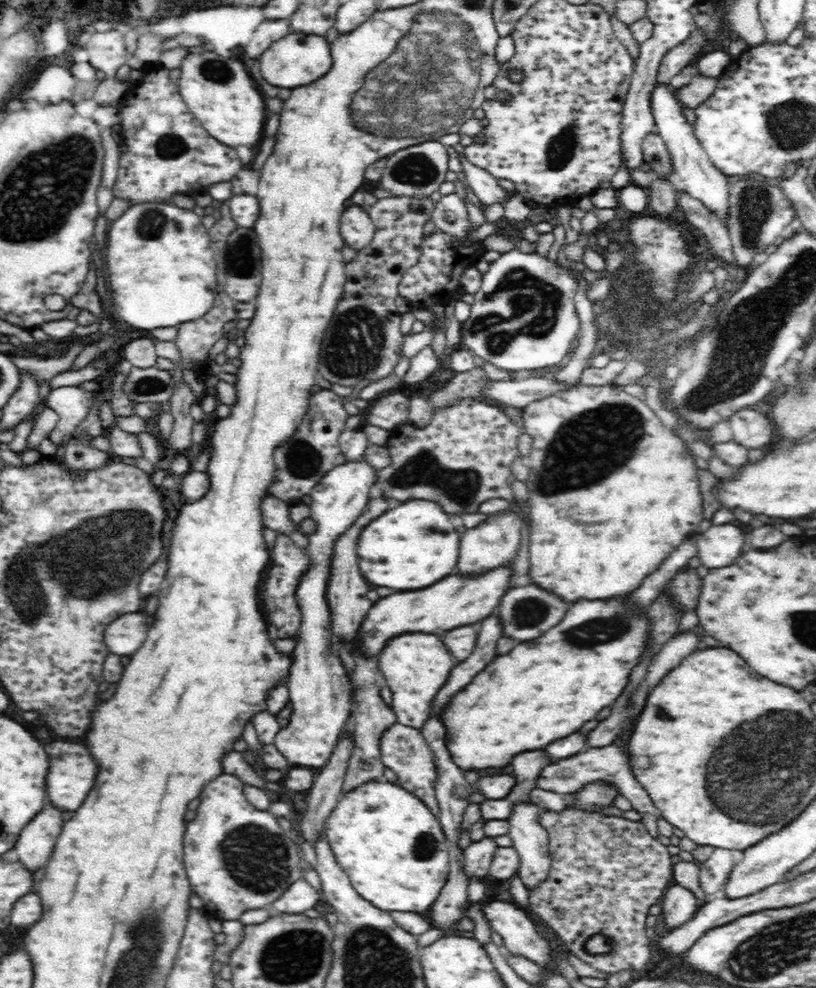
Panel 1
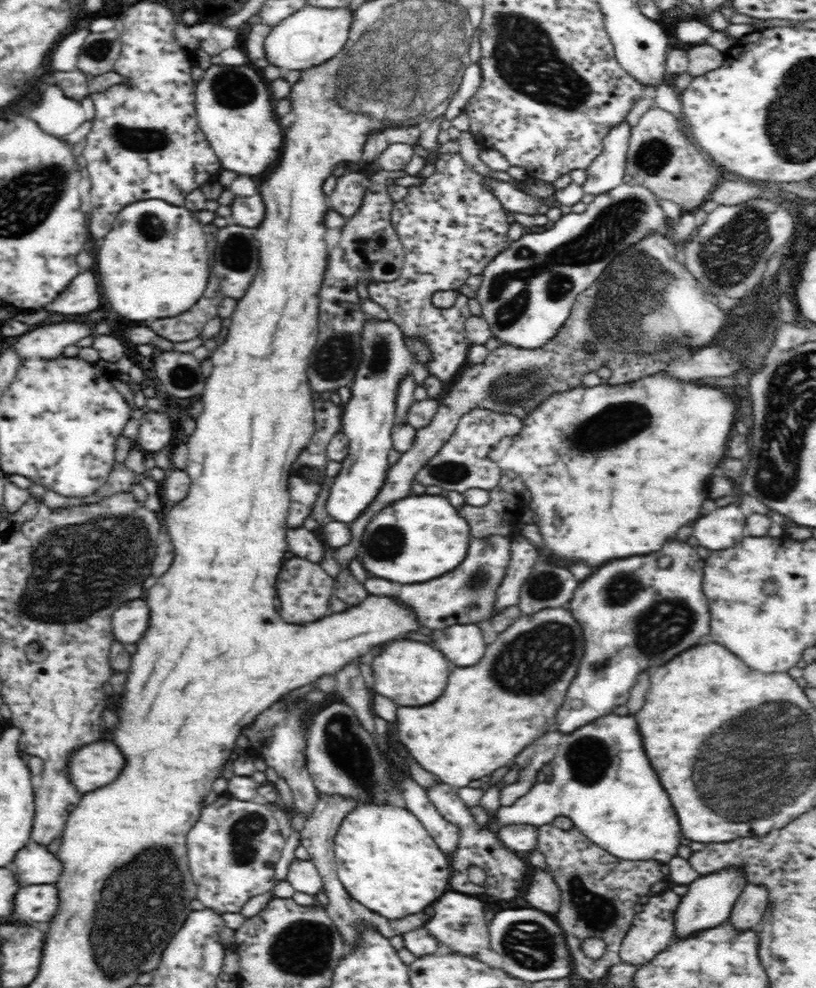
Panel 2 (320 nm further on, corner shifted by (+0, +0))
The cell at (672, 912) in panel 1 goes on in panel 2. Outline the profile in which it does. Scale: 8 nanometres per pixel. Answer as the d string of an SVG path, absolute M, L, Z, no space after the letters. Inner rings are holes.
M667 889L658 894L652 894L644 904L643 910L634 916L632 927L622 940L618 955L620 963L634 965L636 968L650 962L659 952L666 950L674 941L674 912L680 904L681 896Z

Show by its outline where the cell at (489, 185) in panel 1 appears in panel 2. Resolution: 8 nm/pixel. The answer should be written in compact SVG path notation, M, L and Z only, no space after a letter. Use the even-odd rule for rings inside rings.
M487 178L487 182L489 182L489 186L491 186L496 198L507 211L518 214L537 213L540 203L532 197L532 194L529 195L524 191L520 191L520 189L516 189L506 181Z

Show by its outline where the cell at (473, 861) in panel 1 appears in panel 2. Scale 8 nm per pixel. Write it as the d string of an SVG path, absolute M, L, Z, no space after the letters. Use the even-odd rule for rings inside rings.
M615 713L607 714L592 720L592 722L587 723L585 726L582 726L578 732L566 733L574 734L574 736L562 736L557 750L555 751L554 759L551 761L552 764L552 780L536 782L534 787L524 796L521 797L517 802L514 802L512 806L501 806L493 814L494 820L493 825L497 830L498 827L506 827L506 824L532 824L534 826L541 827L545 824L553 824L554 819L559 816L566 816L570 818L573 822L573 825L580 829L591 841L594 841L594 844L602 847L604 850L608 851L612 856L621 858L624 861L644 861L644 860L656 860L662 862L663 864L669 865L672 858L678 856L679 846L685 843L685 838L683 832L681 831L681 826L679 826L678 815L675 814L675 808L670 804L670 798L666 796L666 792L662 792L662 784L654 772L654 768L650 768L650 762L644 758L642 754L642 738L638 736L638 726L634 724L635 715L617 715Z

